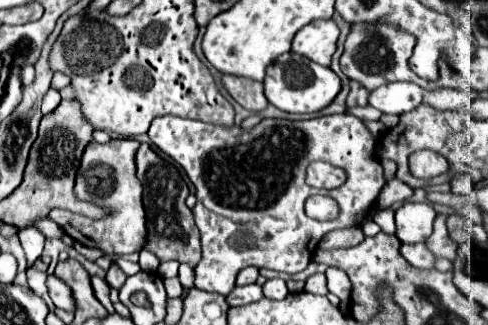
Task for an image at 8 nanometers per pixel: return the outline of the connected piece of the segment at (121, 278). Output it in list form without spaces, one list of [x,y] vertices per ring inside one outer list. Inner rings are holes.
[[[113,263],[111,265],[111,269],[107,271],[107,283],[111,285],[111,287],[115,287],[115,289],[119,289],[123,283],[125,283],[125,279],[127,279],[127,275]]]

